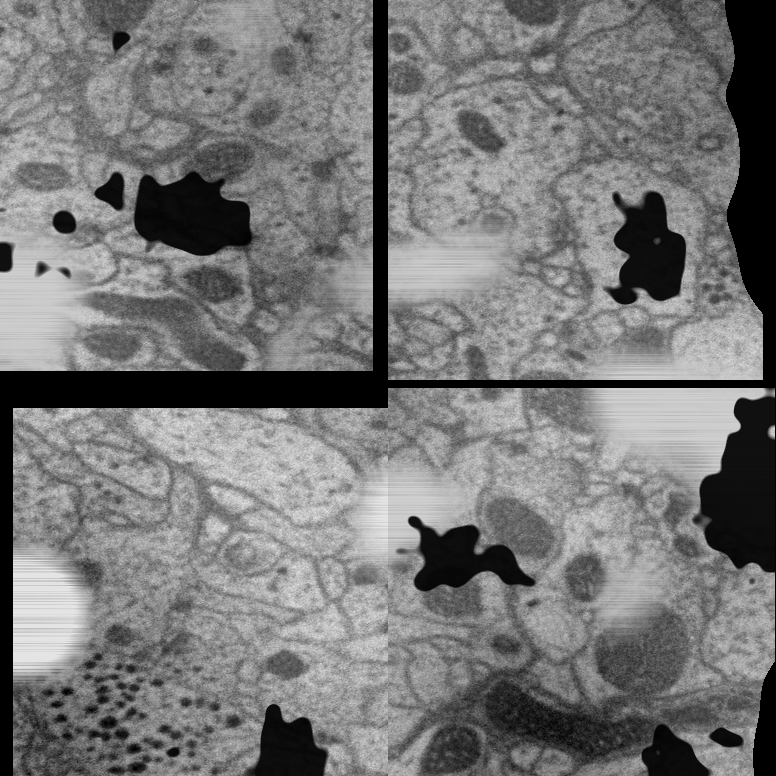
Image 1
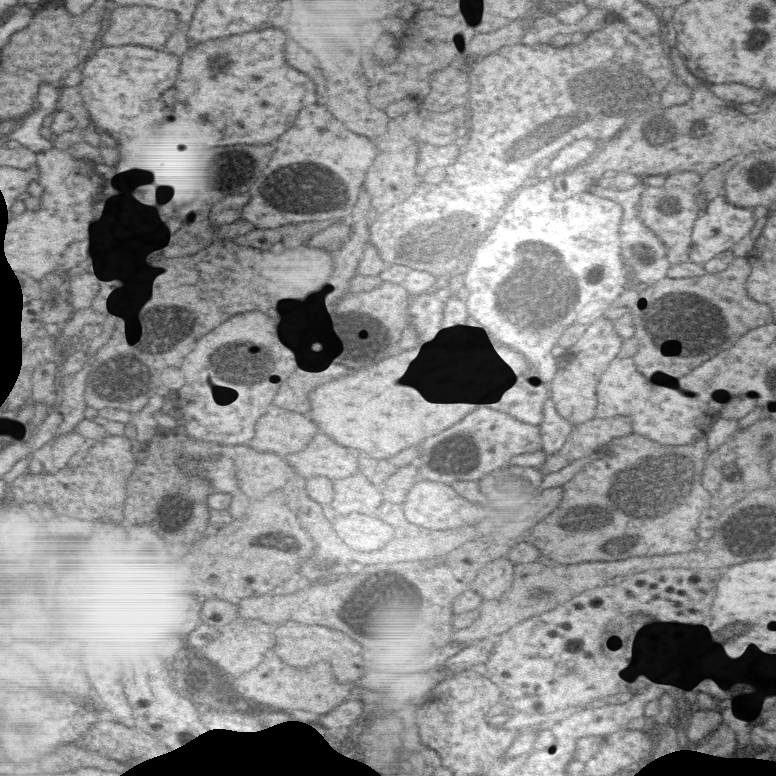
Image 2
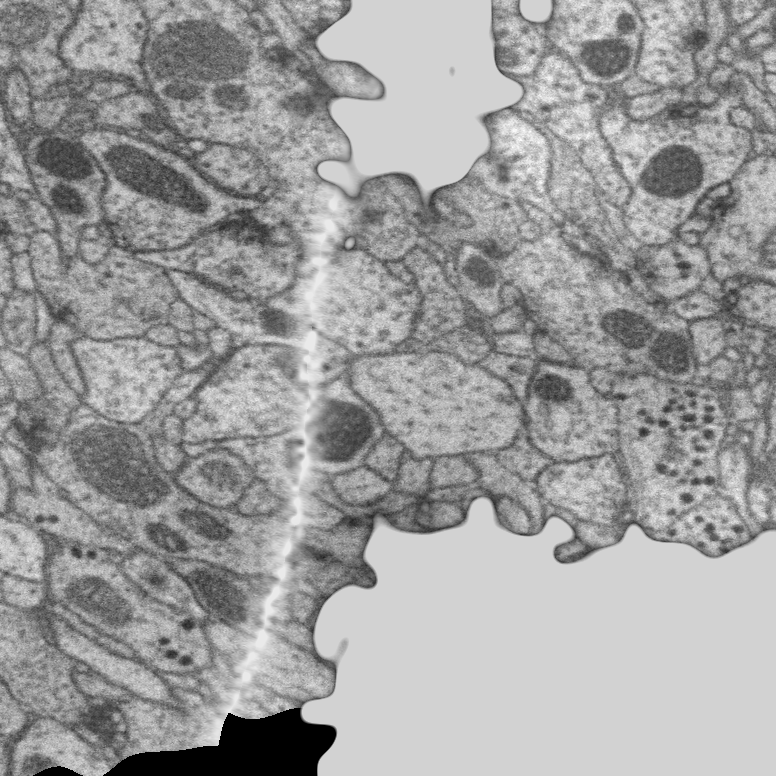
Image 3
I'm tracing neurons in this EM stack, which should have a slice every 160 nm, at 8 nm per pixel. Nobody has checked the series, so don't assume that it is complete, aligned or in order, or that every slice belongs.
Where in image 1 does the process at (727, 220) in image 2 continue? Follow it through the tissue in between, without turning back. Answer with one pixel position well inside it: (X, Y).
(140, 295)

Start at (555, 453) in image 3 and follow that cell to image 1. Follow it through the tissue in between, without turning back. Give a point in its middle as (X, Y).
(507, 311)

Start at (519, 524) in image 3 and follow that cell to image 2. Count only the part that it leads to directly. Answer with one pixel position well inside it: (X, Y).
(257, 473)

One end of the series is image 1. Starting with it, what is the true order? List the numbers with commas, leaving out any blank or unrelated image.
1, 2, 3

